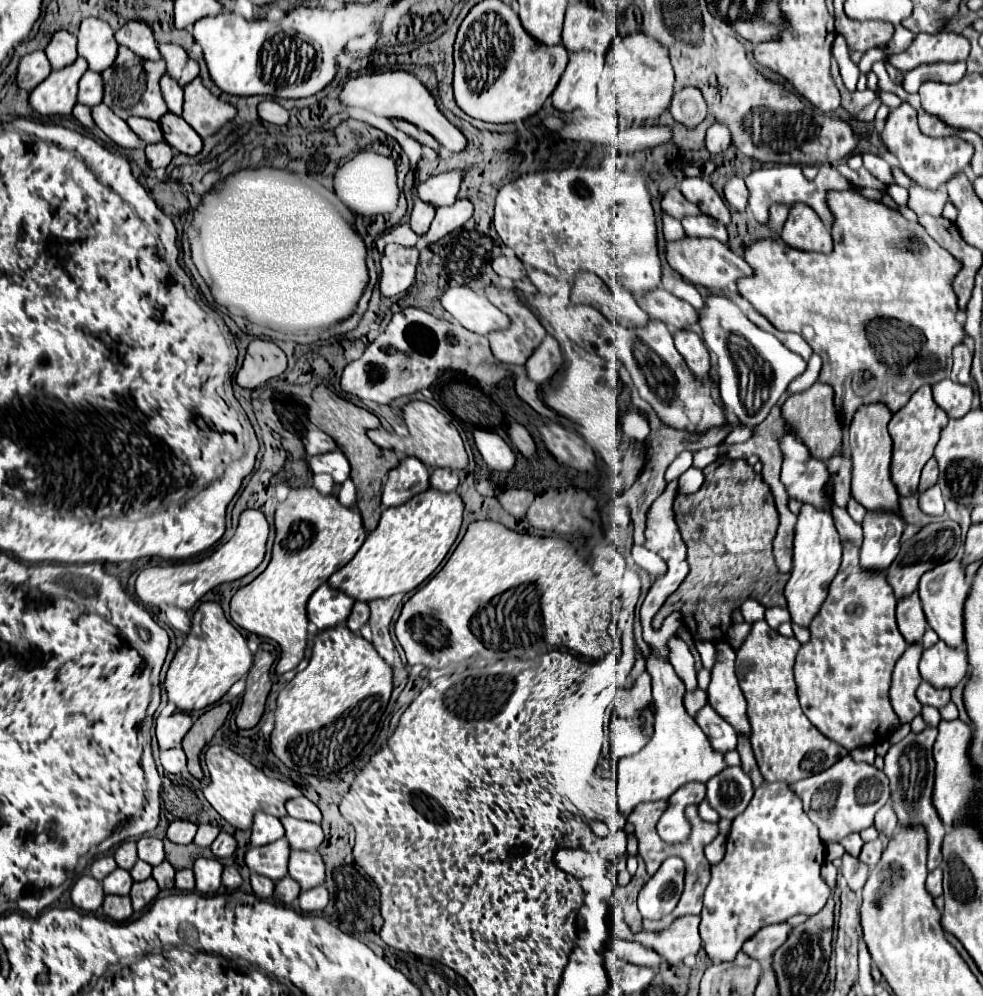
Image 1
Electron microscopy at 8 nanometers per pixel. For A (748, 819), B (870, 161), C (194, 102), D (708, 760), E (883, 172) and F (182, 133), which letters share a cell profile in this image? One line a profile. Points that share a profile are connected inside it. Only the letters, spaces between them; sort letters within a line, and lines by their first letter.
A
B E
C
D
F

